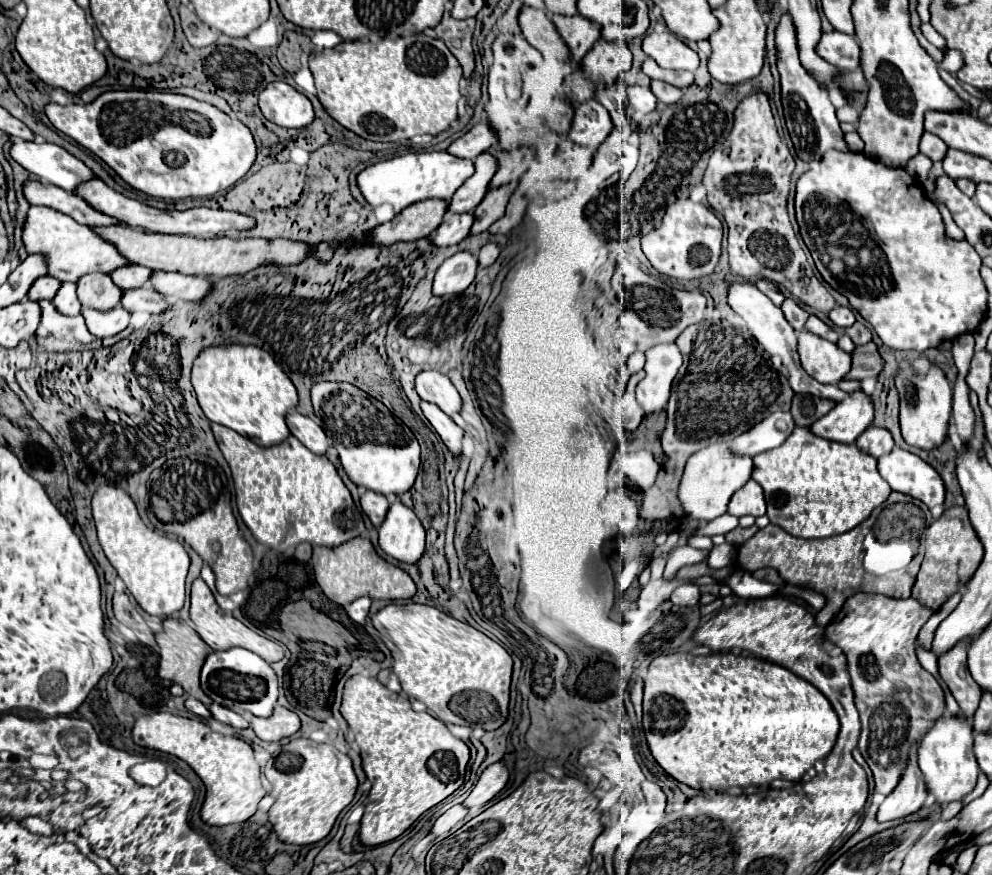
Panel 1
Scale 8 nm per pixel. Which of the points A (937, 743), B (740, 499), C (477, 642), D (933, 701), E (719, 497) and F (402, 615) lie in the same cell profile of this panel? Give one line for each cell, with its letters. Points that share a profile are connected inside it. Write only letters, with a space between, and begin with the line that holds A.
A
B
C F
D
E

